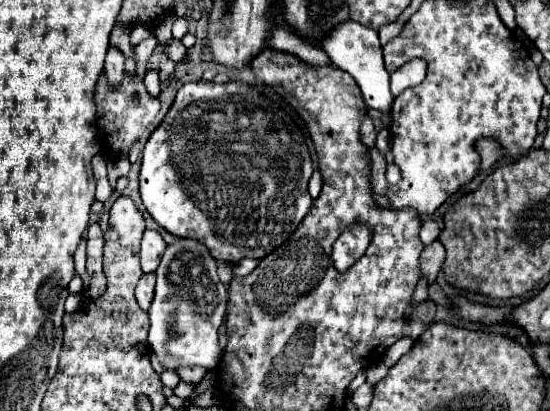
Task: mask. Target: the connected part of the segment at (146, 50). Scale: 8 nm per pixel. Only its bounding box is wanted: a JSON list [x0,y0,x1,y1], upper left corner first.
[133,38,157,78]

